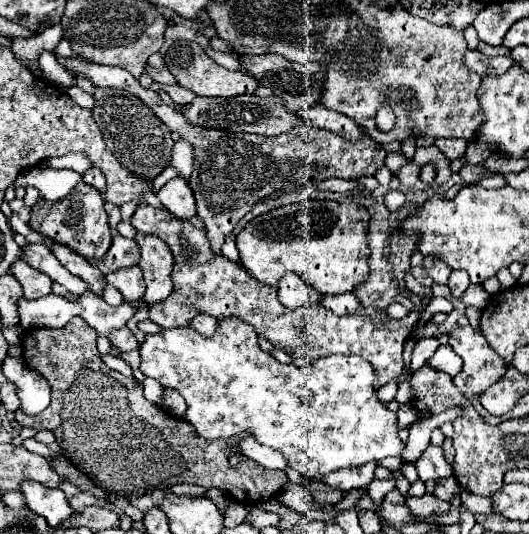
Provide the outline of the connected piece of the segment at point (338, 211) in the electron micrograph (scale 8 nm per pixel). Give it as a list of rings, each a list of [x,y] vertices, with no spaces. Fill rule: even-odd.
[[[307,200],[281,206],[253,218],[235,238],[243,268],[261,284],[277,288],[283,272],[293,270],[321,294],[345,294],[363,284],[369,276],[365,242],[369,212],[361,204],[337,204],[331,200]],[[301,214],[301,230],[299,230]]]

